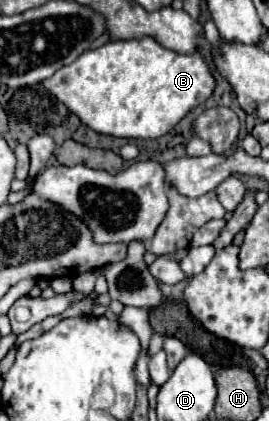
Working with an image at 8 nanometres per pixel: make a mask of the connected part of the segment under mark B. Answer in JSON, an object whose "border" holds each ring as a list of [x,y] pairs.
{"border":[[[141,37],[109,41],[99,49],[85,51],[77,61],[47,77],[43,85],[97,133],[157,139],[169,133],[193,107],[205,103],[217,81],[201,49],[183,55],[159,45],[153,37]]]}

